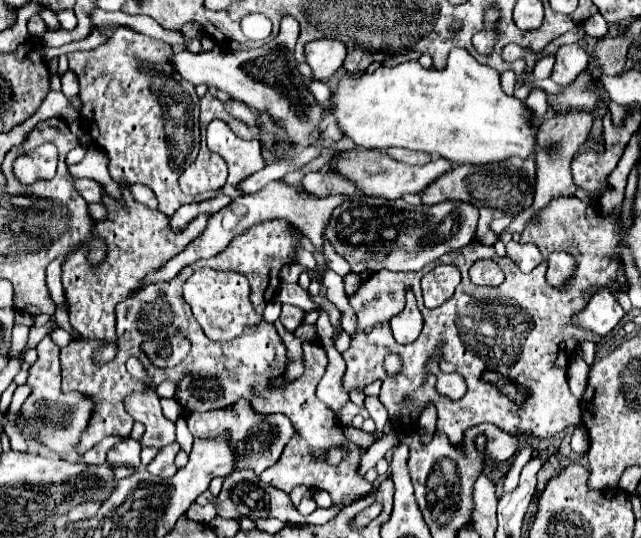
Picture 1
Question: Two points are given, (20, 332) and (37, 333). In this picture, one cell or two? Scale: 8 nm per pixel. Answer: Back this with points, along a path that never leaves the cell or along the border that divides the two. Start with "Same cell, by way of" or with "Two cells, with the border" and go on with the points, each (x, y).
Two cells, with the border (18, 358), (19, 355), (22, 353), (23, 349), (27, 345), (30, 327)

